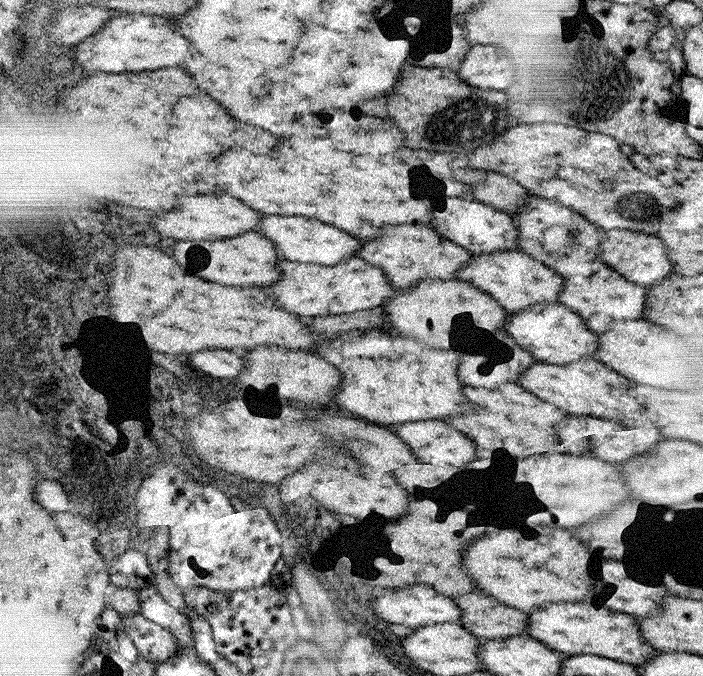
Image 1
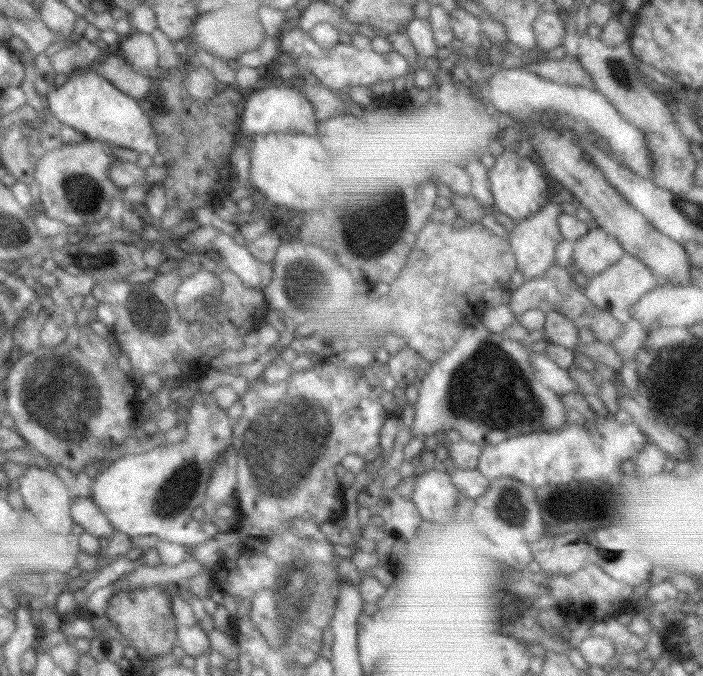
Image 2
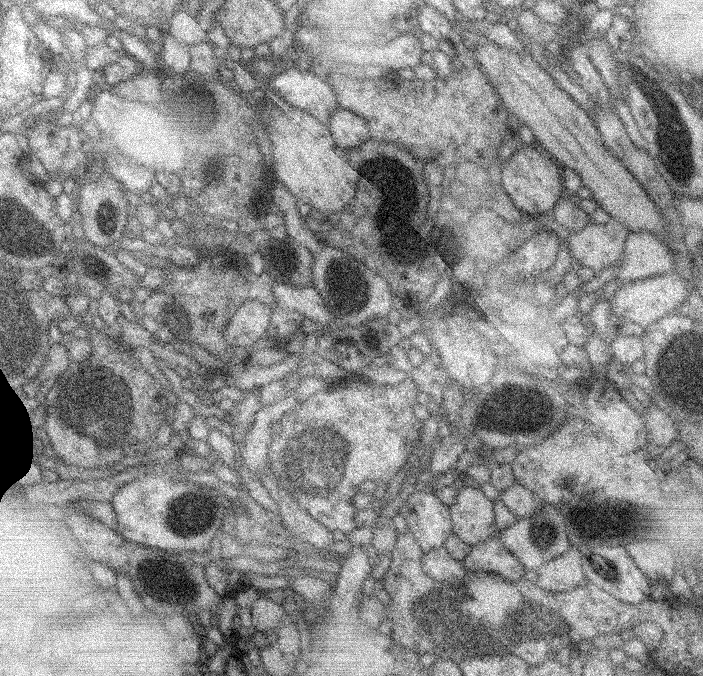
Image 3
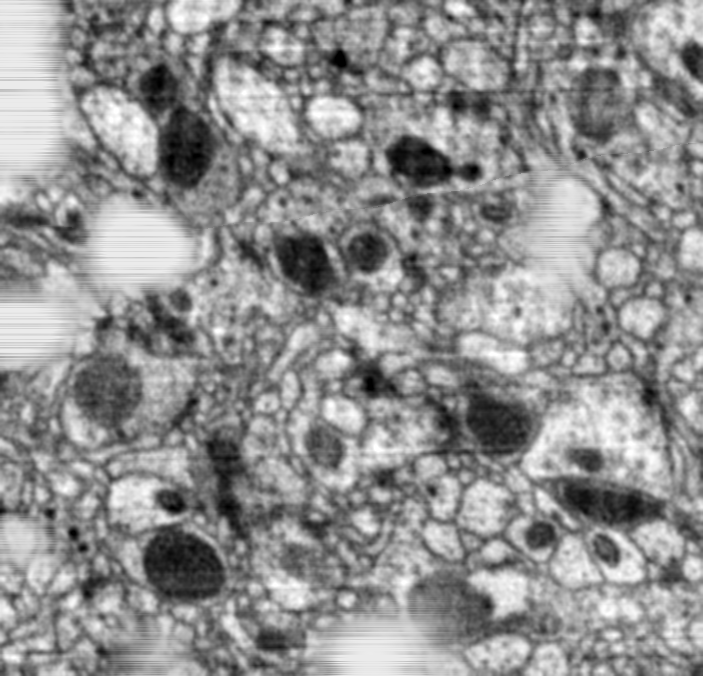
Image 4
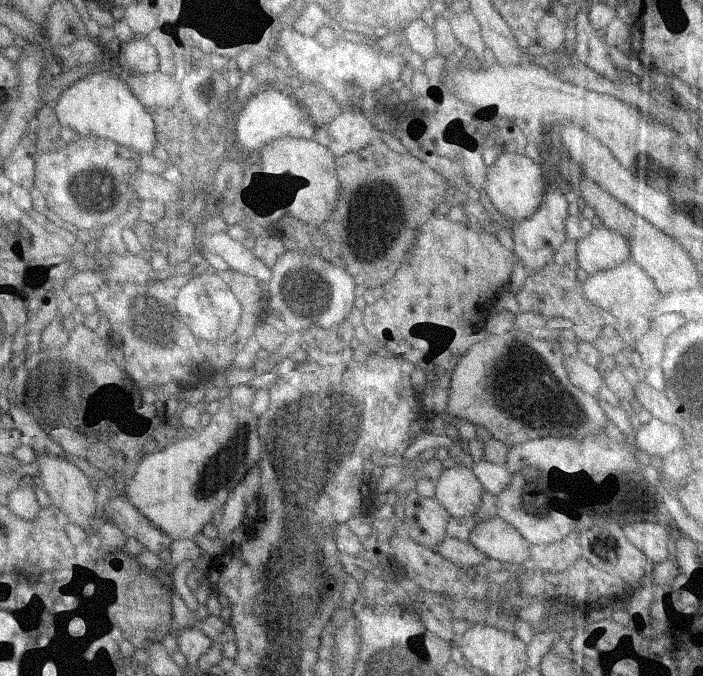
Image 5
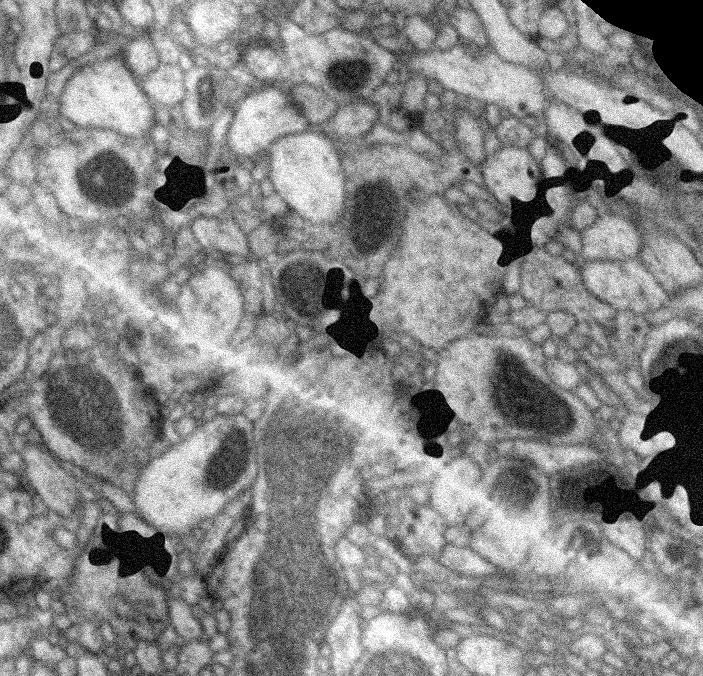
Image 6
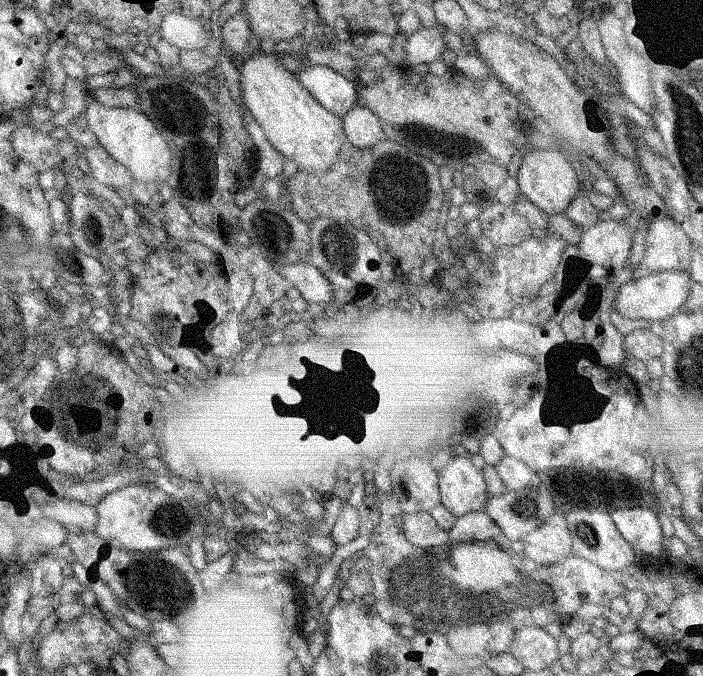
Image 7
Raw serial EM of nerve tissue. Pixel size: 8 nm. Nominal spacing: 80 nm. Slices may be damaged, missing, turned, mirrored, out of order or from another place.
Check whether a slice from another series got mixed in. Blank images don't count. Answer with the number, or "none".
1

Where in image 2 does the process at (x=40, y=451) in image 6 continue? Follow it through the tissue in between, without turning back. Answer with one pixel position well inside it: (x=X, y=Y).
(x=44, y=494)

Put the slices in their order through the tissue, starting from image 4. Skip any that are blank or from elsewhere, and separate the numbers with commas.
4, 7, 3, 2, 5, 6

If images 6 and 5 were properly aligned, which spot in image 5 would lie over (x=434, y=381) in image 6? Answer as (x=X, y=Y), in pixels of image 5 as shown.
(x=455, y=384)

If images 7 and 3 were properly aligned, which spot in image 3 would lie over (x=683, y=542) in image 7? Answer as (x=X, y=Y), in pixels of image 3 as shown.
(x=698, y=574)

